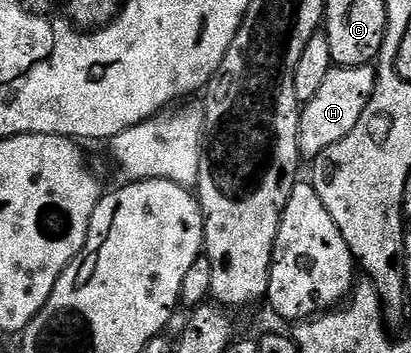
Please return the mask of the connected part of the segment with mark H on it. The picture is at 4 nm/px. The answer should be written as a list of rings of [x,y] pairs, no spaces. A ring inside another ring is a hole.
[[[373,66],[331,67],[316,97],[305,103],[298,116],[299,156],[303,160],[313,161],[317,155],[324,153],[324,149],[328,149],[328,145],[336,145],[336,141],[344,141],[344,137],[352,133],[356,121],[360,121],[360,113],[364,113],[364,105],[368,105],[376,83],[377,73]]]

